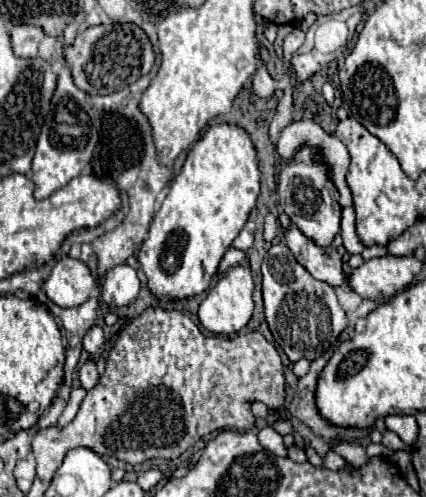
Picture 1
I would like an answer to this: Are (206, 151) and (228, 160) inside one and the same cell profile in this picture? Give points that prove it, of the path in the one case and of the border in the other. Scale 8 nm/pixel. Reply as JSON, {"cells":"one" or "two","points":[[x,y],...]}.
{"cells":"one","points":[[217,152]]}

